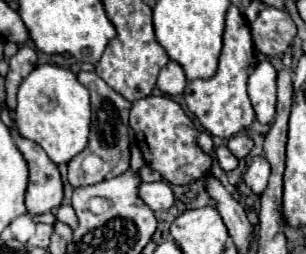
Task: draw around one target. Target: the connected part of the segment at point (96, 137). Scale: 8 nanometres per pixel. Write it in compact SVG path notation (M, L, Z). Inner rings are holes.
M80 71L78 81L90 91L92 97L92 127L90 127L90 143L68 163L68 181L72 187L94 185L110 177L110 173L118 167L120 161L130 163L130 139L128 139L128 111L132 103L108 87L94 71ZM128 153L128 159L124 157ZM92 161L92 165L86 165Z

